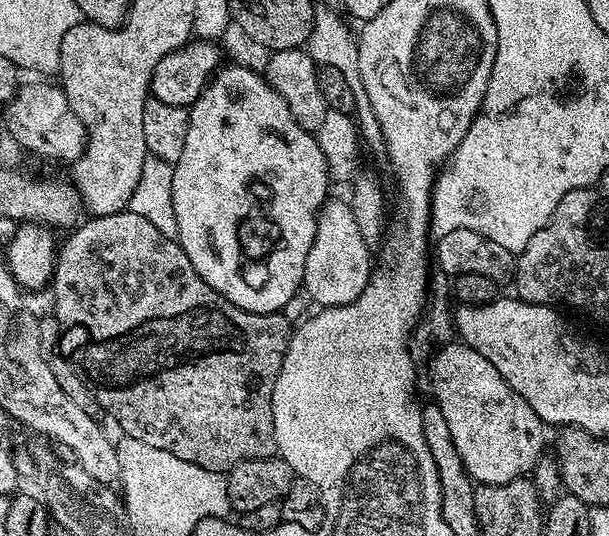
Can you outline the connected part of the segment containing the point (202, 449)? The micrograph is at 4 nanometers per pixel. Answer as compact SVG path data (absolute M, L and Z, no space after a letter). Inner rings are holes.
M124 209L115 214L99 214L97 216L87 217L87 222L83 221L66 238L66 243L59 245L56 250L56 261L54 264L54 276L52 279L52 287L54 286L54 311L53 317L57 319L59 327L70 338L74 338L74 343L70 346L68 351L68 358L74 363L78 373L85 379L86 385L89 386L92 396L98 402L99 407L103 411L106 410L114 417L114 422L119 426L121 433L135 440L140 440L143 444L148 444L150 447L162 448L167 452L172 452L173 455L180 457L181 460L186 460L190 464L199 465L200 468L212 469L221 472L229 472L233 466L239 466L241 462L248 460L256 460L257 458L273 458L280 446L280 439L274 429L274 417L272 416L272 392L276 384L276 376L280 372L280 368L284 364L284 356L286 349L290 343L290 335L292 333L292 325L285 317L285 313L279 312L277 314L253 314L244 308L236 308L236 304L232 304L224 296L220 296L220 292L216 292L216 288L212 288L202 279L200 272L196 272L196 268L192 268L192 260L188 260L188 256L184 252L184 248L174 238L164 236L164 232L160 232L160 228L154 227L149 220L144 220L144 216L136 216L136 212Z

